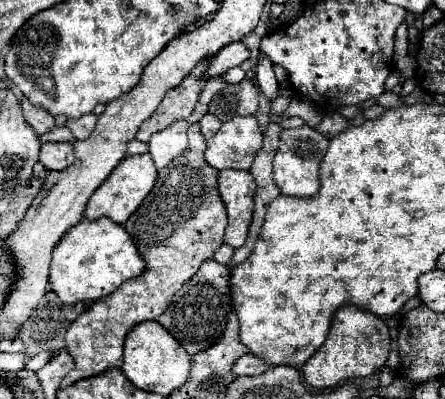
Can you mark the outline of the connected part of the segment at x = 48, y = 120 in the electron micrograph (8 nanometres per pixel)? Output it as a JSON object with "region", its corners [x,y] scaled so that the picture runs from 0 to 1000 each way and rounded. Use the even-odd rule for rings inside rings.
{"region":[[[61,246],[47,251],[47,266],[52,266],[52,291],[56,301],[74,316],[74,326],[92,341],[101,331],[110,331],[119,316],[124,316],[124,296],[101,276],[101,271],[88,271],[88,266],[74,266]]]}

